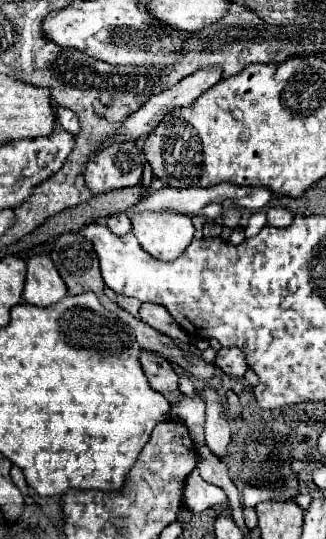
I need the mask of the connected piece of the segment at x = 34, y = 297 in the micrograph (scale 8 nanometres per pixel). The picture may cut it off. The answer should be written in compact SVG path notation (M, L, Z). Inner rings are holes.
M32 255L28 259L28 275L24 299L36 307L48 307L66 295L66 285L48 255Z

